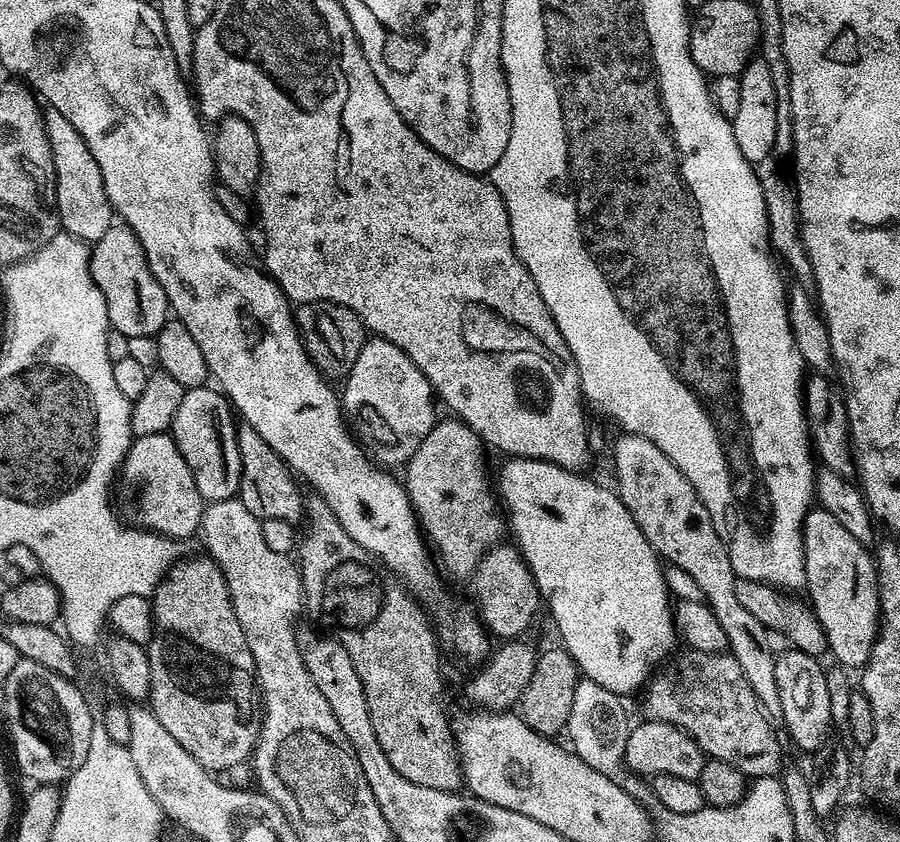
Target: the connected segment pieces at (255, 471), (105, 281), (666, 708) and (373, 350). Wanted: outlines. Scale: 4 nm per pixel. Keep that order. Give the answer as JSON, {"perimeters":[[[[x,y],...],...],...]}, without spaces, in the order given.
{"perimeters":[[[[240,422],[236,426],[238,438],[238,454],[242,458],[242,478],[238,498],[250,514],[258,519],[286,518],[286,522],[299,525],[306,516],[306,496],[300,493],[297,477],[288,463],[274,449],[266,446],[266,441],[254,430],[254,426]]],[[[113,222],[110,230],[106,230],[106,234],[91,245],[88,265],[92,281],[98,290],[102,290],[102,298],[106,298],[106,314],[111,331],[128,338],[155,337],[160,333],[162,326],[170,319],[168,299],[150,270],[142,242],[138,242],[130,226]]],[[[684,650],[678,656],[669,659],[643,689],[643,715],[682,729],[711,759],[740,769],[745,777],[775,777],[785,763],[784,752],[772,729],[773,721],[760,707],[754,690],[750,690],[742,666],[738,666],[732,655],[723,652]]],[[[372,336],[365,339],[358,362],[343,384],[344,415],[360,447],[385,469],[396,470],[407,464],[438,419],[438,400],[422,370],[394,342]]]]}

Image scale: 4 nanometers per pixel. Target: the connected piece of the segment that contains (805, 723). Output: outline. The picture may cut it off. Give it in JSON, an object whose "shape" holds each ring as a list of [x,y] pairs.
{"shape":[[[789,647],[789,652],[780,652],[774,662],[774,679],[778,686],[778,702],[782,702],[782,714],[779,719],[784,723],[788,736],[808,754],[814,754],[819,748],[829,743],[828,731],[832,728],[832,692],[828,689],[828,676],[819,664],[820,660],[810,653],[800,652],[795,647]]]}

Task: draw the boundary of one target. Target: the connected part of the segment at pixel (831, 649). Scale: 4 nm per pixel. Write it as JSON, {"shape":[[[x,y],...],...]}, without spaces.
{"shape":[[[813,506],[804,515],[804,582],[806,593],[812,599],[810,609],[820,623],[827,640],[827,651],[848,668],[863,669],[870,658],[870,650],[880,629],[880,599],[876,585],[876,562],[873,553],[845,530],[824,508]]]}

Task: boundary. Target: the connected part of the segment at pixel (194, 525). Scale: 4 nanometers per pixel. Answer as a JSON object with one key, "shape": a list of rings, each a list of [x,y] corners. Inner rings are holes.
{"shape":[[[168,432],[133,439],[124,455],[122,474],[114,481],[114,504],[117,509],[124,508],[123,519],[129,525],[181,542],[199,533],[206,507],[198,486],[194,486],[194,474],[190,474],[186,458],[182,458]]]}

